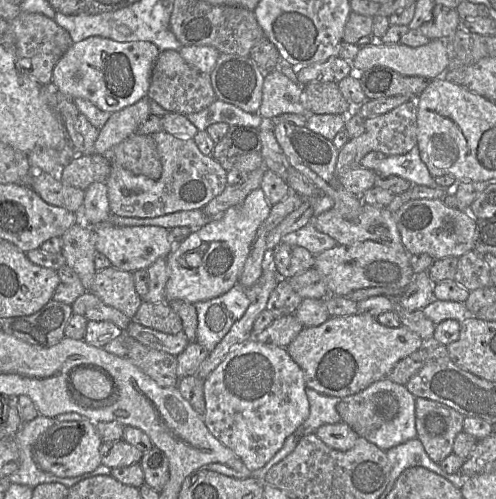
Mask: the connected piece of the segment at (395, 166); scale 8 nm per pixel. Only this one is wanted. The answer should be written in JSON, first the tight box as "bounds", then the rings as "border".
{"bounds":[374,146,437,188],"border":[[[415,146],[404,155],[386,156],[374,170],[381,175],[395,175],[409,181],[412,185],[437,188],[434,177],[422,162],[419,149]]]}

